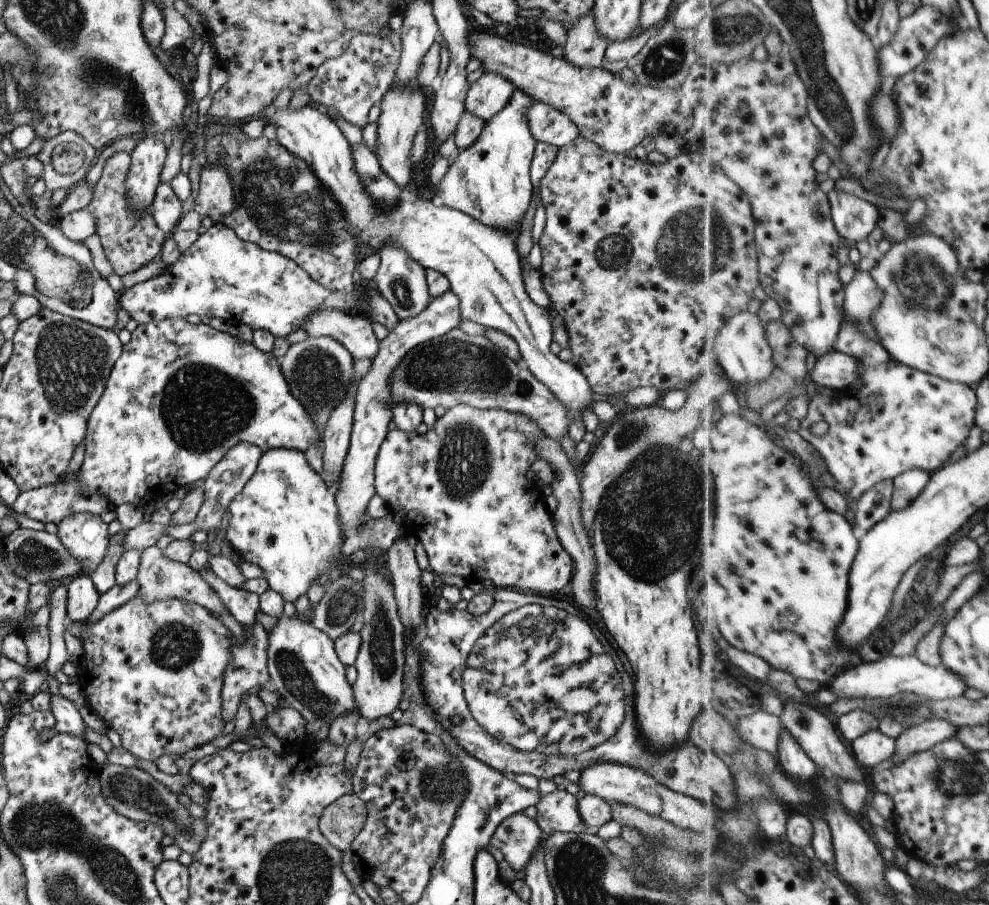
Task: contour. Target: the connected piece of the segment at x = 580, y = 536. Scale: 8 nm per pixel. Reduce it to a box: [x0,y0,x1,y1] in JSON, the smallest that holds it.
[533,435,595,610]

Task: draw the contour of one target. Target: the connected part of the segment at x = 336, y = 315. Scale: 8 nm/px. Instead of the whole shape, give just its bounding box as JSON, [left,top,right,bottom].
[299,308,378,360]

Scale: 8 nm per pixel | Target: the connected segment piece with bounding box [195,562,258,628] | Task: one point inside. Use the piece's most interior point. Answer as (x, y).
(242, 604)

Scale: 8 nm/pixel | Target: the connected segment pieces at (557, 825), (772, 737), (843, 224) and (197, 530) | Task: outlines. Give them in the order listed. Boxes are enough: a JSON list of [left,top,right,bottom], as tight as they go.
[[534,789,590,836],[733,710,785,756],[828,189,879,242],[165,441,262,541]]

